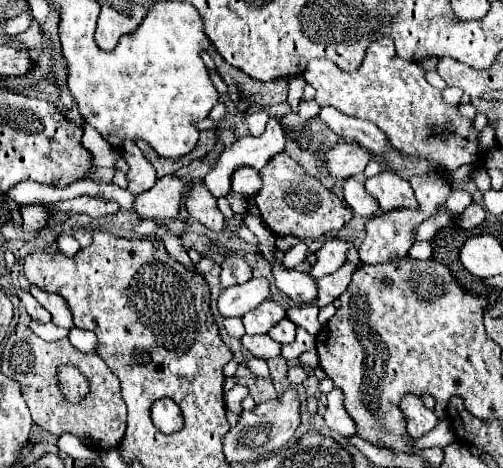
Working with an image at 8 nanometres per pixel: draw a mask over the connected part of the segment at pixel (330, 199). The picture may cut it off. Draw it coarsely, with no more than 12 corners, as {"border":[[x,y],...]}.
{"border":[[287,153],[253,203],[275,235],[319,239],[351,213]]}

